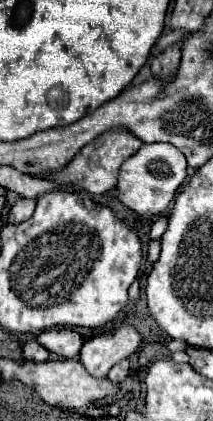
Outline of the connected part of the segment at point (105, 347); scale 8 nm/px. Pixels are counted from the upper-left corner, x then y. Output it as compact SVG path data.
M121 325L115 333L105 333L89 339L81 347L79 361L95 379L107 379L109 369L117 361L131 357L139 349L139 345L141 335L133 327Z

